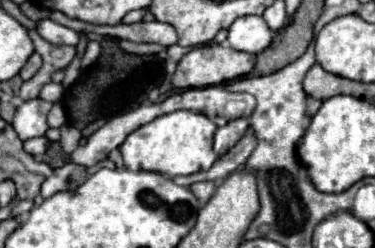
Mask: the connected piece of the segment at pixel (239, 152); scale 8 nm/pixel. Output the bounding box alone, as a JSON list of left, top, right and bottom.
[172,130,256,186]

